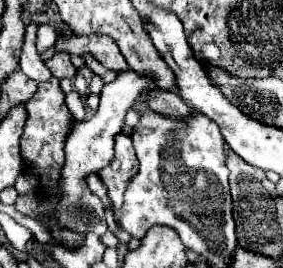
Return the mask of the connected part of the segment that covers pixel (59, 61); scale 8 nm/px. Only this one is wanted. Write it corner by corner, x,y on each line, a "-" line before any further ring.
56,51
56,53
54,53
50,59
46,59
44,63
46,63
46,67
52,71
52,75
54,75
56,79
64,79
64,77
72,79
72,77
76,75
76,67
72,65
70,53
66,53
66,51

